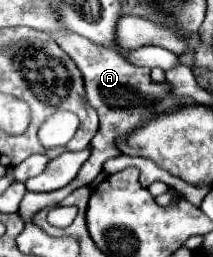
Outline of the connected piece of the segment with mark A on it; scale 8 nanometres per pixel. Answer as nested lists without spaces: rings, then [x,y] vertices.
[[[56,29],[56,31],[50,31],[48,33],[68,55],[70,59],[78,65],[78,69],[82,71],[82,77],[84,77],[84,85],[86,85],[86,97],[88,97],[88,103],[98,111],[98,117],[100,117],[100,129],[96,133],[96,137],[92,139],[92,155],[88,157],[88,161],[82,165],[78,177],[54,191],[54,193],[26,193],[22,203],[20,203],[20,209],[18,209],[18,215],[24,219],[24,223],[32,223],[32,217],[44,209],[44,207],[52,207],[52,205],[58,205],[66,195],[70,195],[74,189],[78,187],[84,187],[84,185],[90,185],[92,179],[102,171],[102,163],[110,157],[116,157],[120,151],[116,149],[116,139],[122,139],[126,137],[130,131],[134,131],[138,125],[142,125],[144,121],[148,121],[150,117],[158,115],[158,113],[164,113],[164,111],[170,111],[170,109],[176,109],[178,105],[192,105],[194,101],[192,99],[172,99],[166,91],[166,85],[156,85],[150,81],[150,69],[146,67],[134,67],[130,65],[116,49],[110,49],[110,47],[104,47],[104,45],[96,45],[92,41],[88,41],[86,37],[78,37],[74,33],[68,33],[64,29]]]

